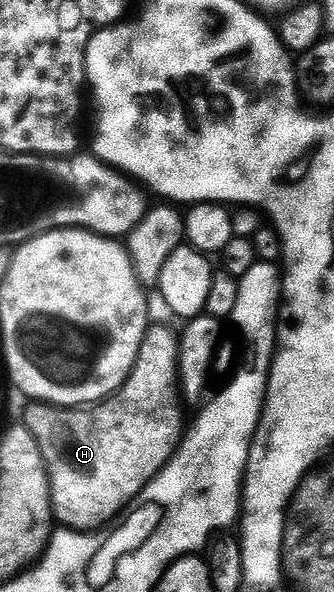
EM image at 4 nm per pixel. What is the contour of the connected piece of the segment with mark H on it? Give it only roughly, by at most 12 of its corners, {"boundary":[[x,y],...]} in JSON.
{"boundary":[[177,332],[120,390],[33,402],[55,522],[96,533],[182,442]]}

